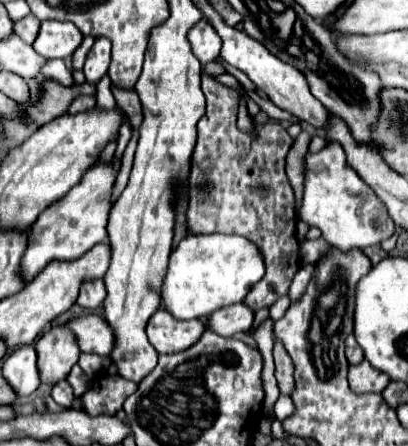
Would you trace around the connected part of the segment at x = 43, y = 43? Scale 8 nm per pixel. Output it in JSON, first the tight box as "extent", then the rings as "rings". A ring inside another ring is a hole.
{"extent":[33,21,83,59],"rings":[[[43,21],[39,27],[39,35],[33,43],[33,49],[43,59],[65,59],[73,55],[83,35],[77,31],[73,23],[61,21]]]}

